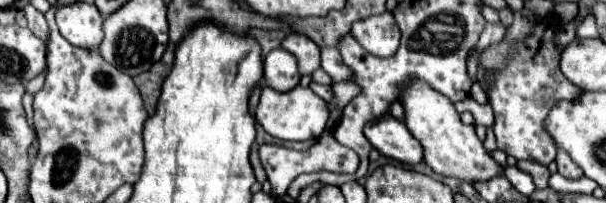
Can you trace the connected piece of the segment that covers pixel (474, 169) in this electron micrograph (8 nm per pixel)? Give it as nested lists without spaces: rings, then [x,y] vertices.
[[[411,81],[401,97],[405,107],[405,125],[413,131],[413,135],[423,145],[425,163],[439,175],[455,177],[467,183],[489,181],[493,177],[503,175],[503,167],[491,159],[485,151],[483,141],[477,137],[473,125],[465,125],[459,119],[459,113],[451,105],[451,101],[437,91],[429,89],[423,81]]]

